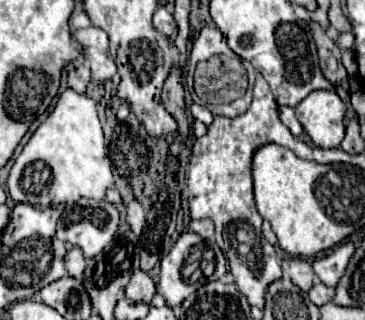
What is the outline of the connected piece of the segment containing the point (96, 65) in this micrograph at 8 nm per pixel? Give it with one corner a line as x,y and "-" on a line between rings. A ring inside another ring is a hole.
86,27
86,29
78,29
74,37
84,47
84,55
92,67
92,79
98,81
112,79
112,75
116,73
116,65
114,59
110,57
108,35
98,27

